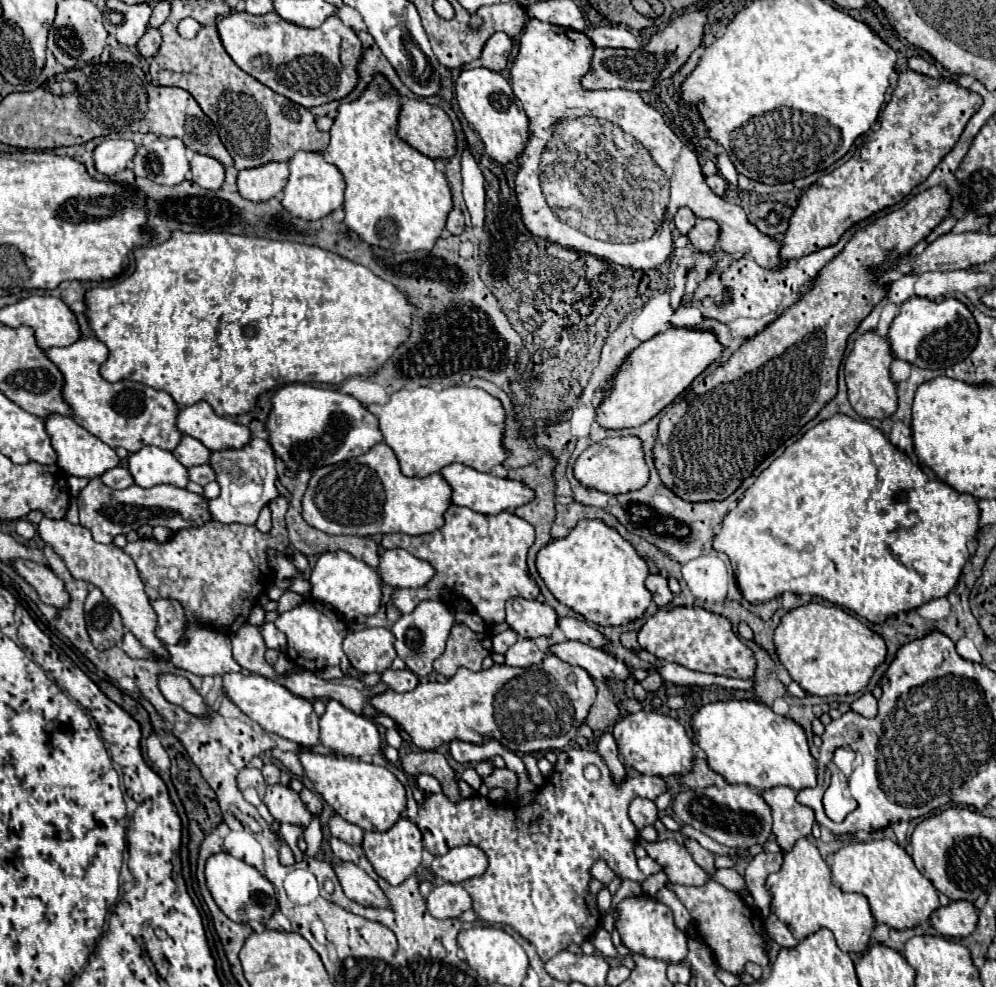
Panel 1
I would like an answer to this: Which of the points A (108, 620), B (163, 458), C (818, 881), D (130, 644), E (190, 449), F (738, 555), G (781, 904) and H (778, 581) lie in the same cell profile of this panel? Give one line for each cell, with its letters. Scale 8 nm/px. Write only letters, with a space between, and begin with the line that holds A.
A
B
C G
D
E
F H

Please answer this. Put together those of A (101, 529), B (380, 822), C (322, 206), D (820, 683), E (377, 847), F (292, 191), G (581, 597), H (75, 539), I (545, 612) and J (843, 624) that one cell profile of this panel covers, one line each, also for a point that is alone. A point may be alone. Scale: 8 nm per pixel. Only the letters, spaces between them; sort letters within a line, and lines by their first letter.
A
B
C F
D J
E
G
H
I

